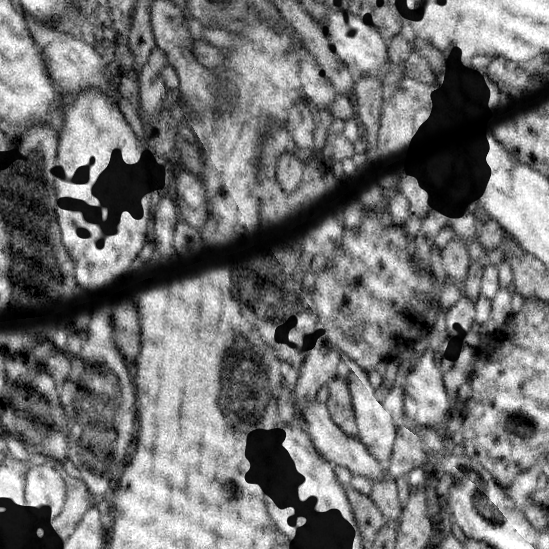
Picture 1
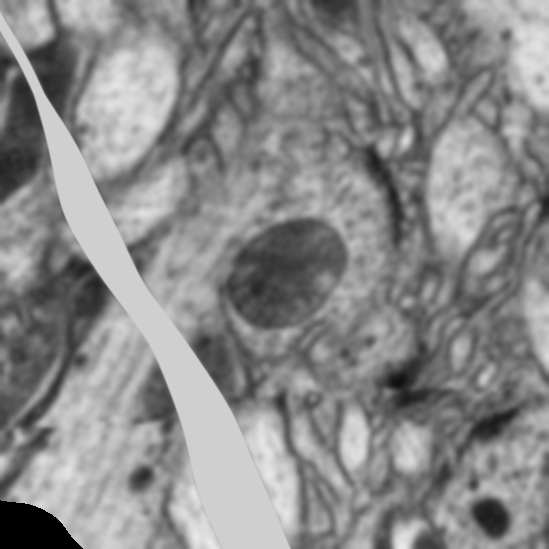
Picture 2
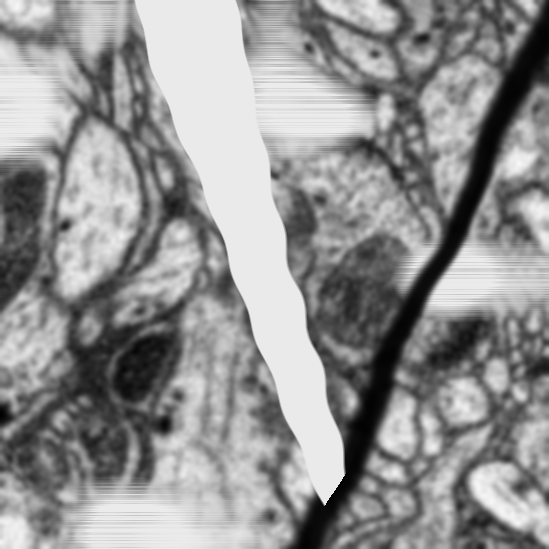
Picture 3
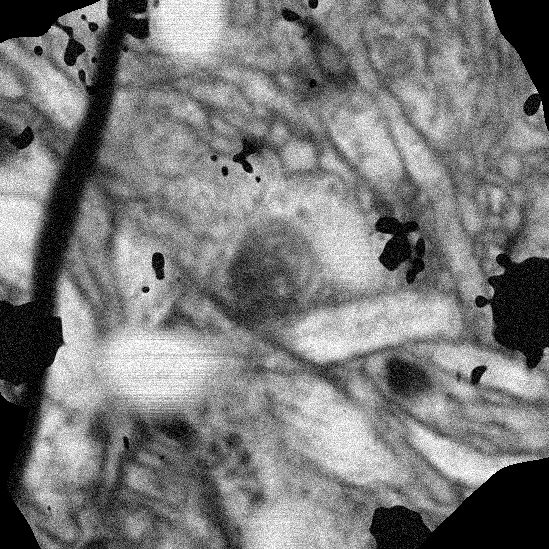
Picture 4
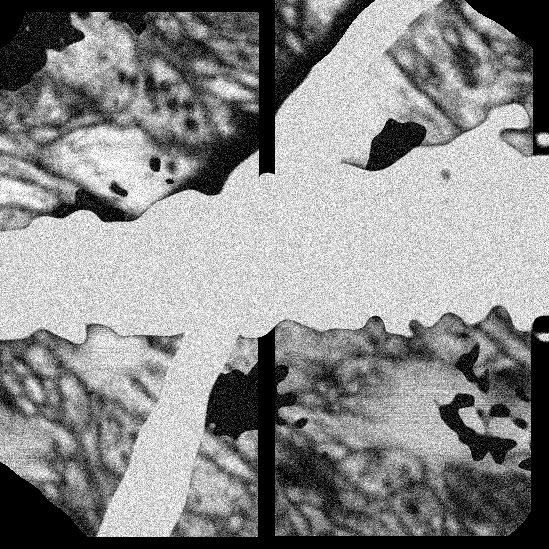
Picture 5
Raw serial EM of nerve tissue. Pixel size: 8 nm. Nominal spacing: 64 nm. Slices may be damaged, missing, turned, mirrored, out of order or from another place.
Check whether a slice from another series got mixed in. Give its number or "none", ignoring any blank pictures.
none

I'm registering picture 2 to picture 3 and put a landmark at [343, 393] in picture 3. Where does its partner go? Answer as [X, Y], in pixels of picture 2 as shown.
[231, 360]

